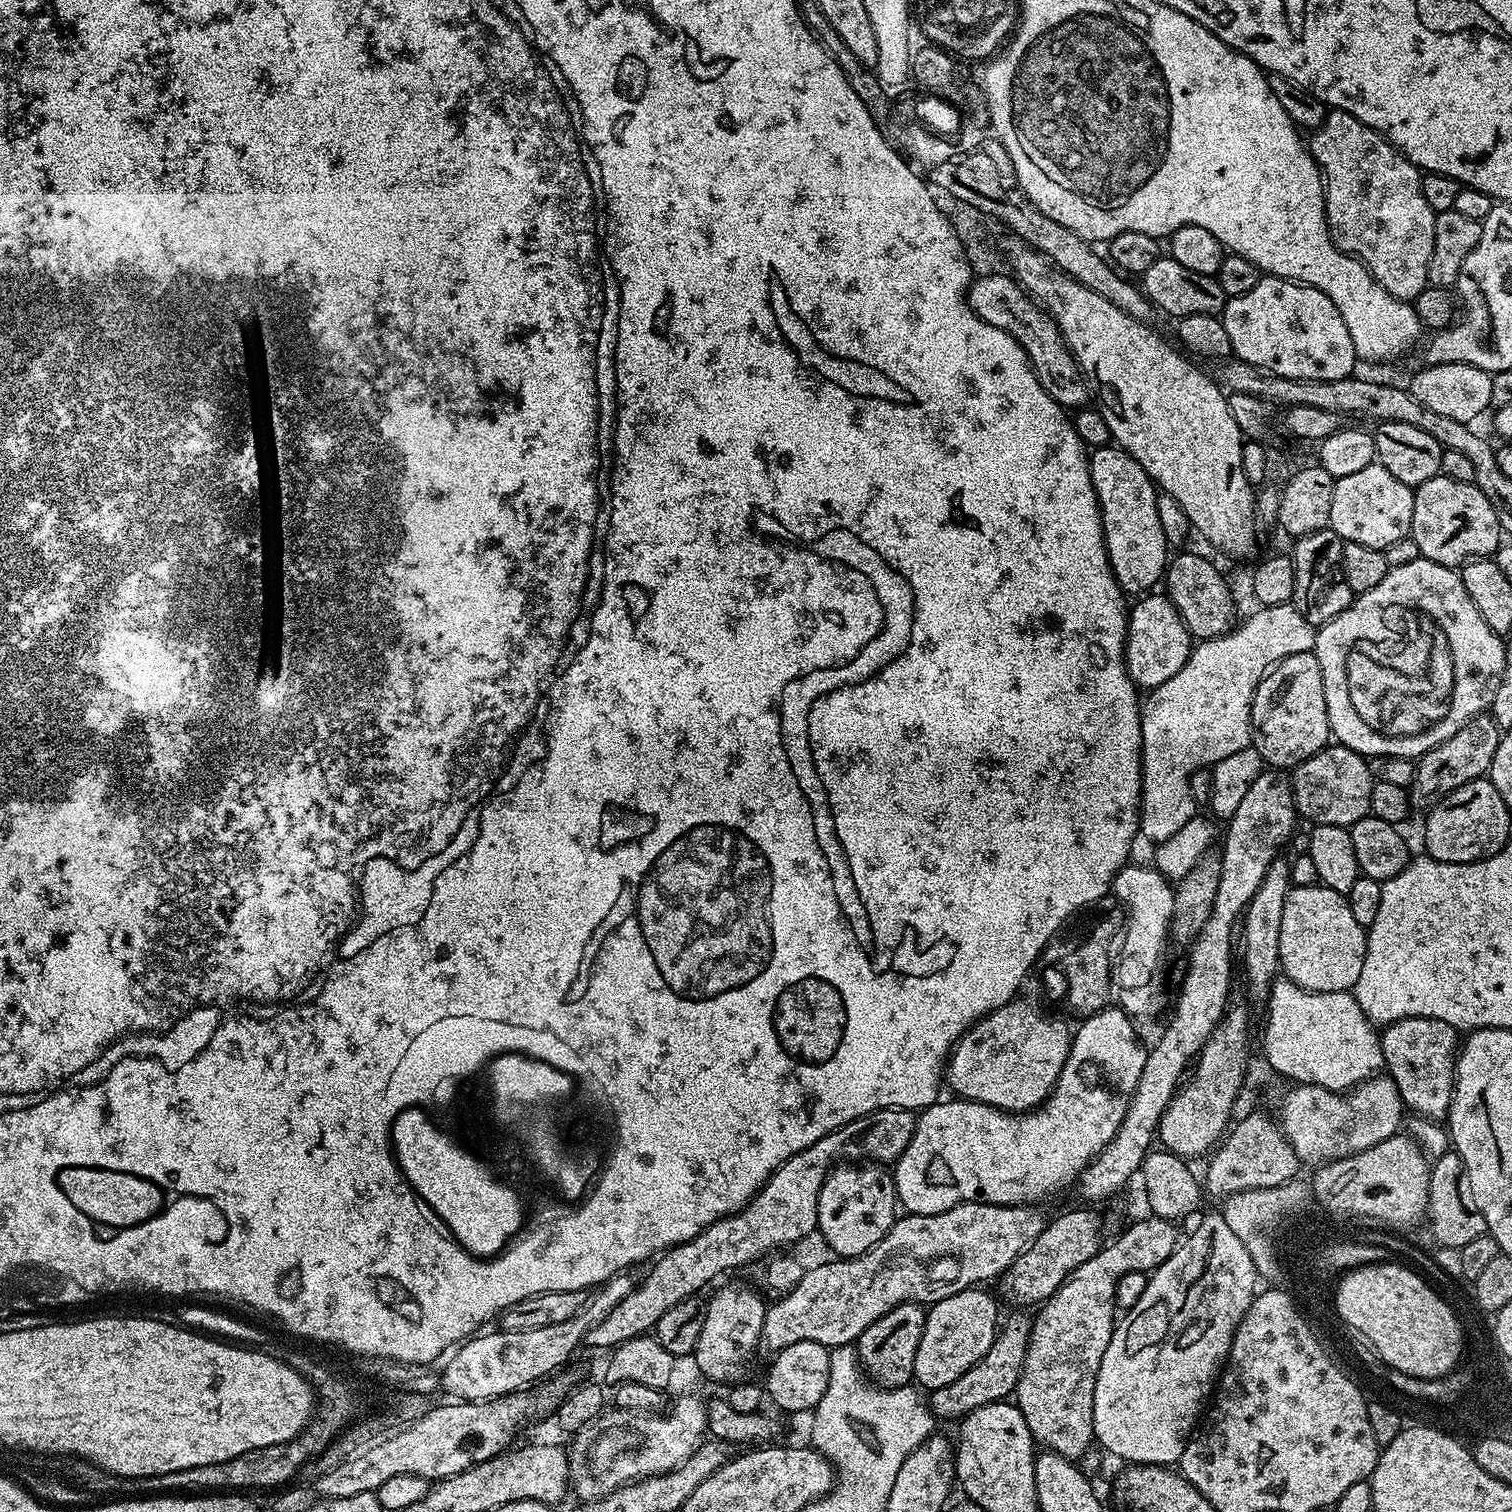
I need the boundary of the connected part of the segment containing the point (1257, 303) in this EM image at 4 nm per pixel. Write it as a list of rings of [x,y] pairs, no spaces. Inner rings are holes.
[[[1261,275],[1258,286],[1254,286],[1254,290],[1250,290],[1241,296],[1227,297],[1222,319],[1226,326],[1226,335],[1230,337],[1232,356],[1237,360],[1245,360],[1246,363],[1253,364],[1255,368],[1274,376],[1294,378],[1295,380],[1337,380],[1353,375],[1355,368],[1352,367],[1358,364],[1358,353],[1354,350],[1354,342],[1350,342],[1350,330],[1346,330],[1346,322],[1342,322],[1342,314],[1338,314],[1334,302],[1330,302],[1330,298],[1326,298],[1326,294],[1322,294],[1308,284],[1298,284],[1294,280],[1283,280],[1281,276]]]

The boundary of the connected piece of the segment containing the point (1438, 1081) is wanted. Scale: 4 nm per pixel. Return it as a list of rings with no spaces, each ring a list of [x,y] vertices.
[[[1402,1018],[1380,1032],[1380,1045],[1387,1075],[1397,1084],[1403,1107],[1417,1117],[1440,1122],[1448,1115],[1452,1086],[1456,1081],[1458,1032],[1434,1018]]]

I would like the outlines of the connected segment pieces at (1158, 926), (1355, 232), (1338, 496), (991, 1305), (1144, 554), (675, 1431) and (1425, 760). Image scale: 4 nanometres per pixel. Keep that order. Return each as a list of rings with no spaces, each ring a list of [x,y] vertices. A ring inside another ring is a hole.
[[[1135,862],[1129,863],[1121,868],[1111,886],[1114,896],[1116,892],[1126,910],[1121,938],[1123,932],[1124,936],[1112,960],[1113,995],[1117,1005],[1135,1019],[1150,1018],[1160,1008],[1160,990],[1155,975],[1170,936],[1173,902],[1176,897],[1170,881],[1161,872],[1157,872],[1155,867],[1147,867],[1143,868]]]
[[[1329,111],[1322,127],[1315,129],[1311,136],[1312,140],[1307,141],[1307,146],[1309,152],[1316,159],[1316,165],[1320,167],[1320,175],[1324,178],[1324,209],[1326,210],[1328,229],[1332,235],[1332,241],[1338,246],[1338,250],[1342,250],[1347,256],[1353,256],[1354,259],[1361,260],[1370,270],[1373,278],[1391,296],[1409,302],[1415,300],[1418,294],[1422,294],[1424,288],[1429,287],[1428,267],[1430,266],[1430,254],[1434,254],[1434,222],[1436,221],[1436,213],[1432,211],[1430,202],[1426,202],[1426,198],[1422,198],[1421,169],[1409,162],[1385,136],[1381,136],[1375,128],[1366,126],[1358,118],[1354,118],[1351,112]]]
[[[1373,462],[1366,470],[1346,474],[1336,481],[1334,499],[1330,502],[1328,527],[1337,532],[1346,542],[1358,542],[1362,546],[1389,548],[1394,542],[1410,535],[1414,518],[1413,489],[1398,482],[1390,470]]]
[[[973,1286],[958,1294],[950,1294],[950,1298],[942,1298],[942,1302],[927,1309],[922,1342],[918,1342],[918,1354],[914,1354],[912,1371],[915,1383],[921,1389],[950,1386],[954,1378],[962,1378],[962,1374],[966,1374],[966,1370],[970,1370],[970,1366],[974,1366],[974,1362],[990,1350],[998,1331],[998,1319],[996,1300],[984,1290],[983,1287]]]
[[[1119,446],[1091,449],[1088,465],[1100,504],[1108,565],[1125,594],[1147,593],[1159,580],[1161,583],[1170,559],[1170,546],[1162,534],[1162,522],[1158,522],[1158,489],[1138,461]]]
[[[680,1396],[670,1408],[671,1404],[661,1412],[608,1410],[575,1433],[567,1454],[568,1479],[577,1501],[601,1500],[634,1480],[666,1474],[694,1455],[706,1440],[707,1403],[696,1396]]]
[[[1481,714],[1462,726],[1462,730],[1454,734],[1454,738],[1446,738],[1446,742],[1434,746],[1419,757],[1415,761],[1416,779],[1410,789],[1411,807],[1431,809],[1438,798],[1458,790],[1458,786],[1466,786],[1466,782],[1487,777],[1490,762],[1494,762],[1494,750],[1498,750],[1501,731],[1491,715]]]

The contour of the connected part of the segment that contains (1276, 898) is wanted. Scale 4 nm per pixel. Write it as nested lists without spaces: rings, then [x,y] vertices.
[[[1277,858],[1270,862],[1262,886],[1254,890],[1247,908],[1242,913],[1244,924],[1244,976],[1248,979],[1248,988],[1260,998],[1267,997],[1274,977],[1281,971],[1279,960],[1279,930],[1282,923],[1282,910],[1285,909],[1287,894],[1294,887],[1292,866],[1287,859]]]

